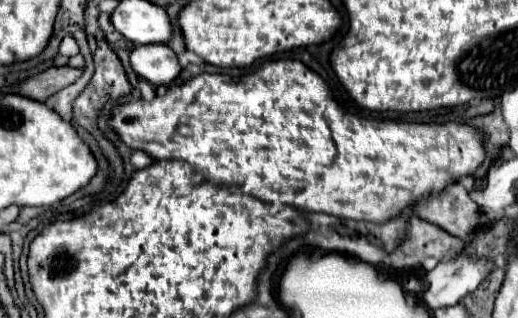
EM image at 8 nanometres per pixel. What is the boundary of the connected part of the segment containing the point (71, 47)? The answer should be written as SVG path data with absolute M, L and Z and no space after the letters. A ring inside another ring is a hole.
M64 37L60 47L58 47L58 55L64 55L64 57L74 57L78 55L78 45L72 37Z

